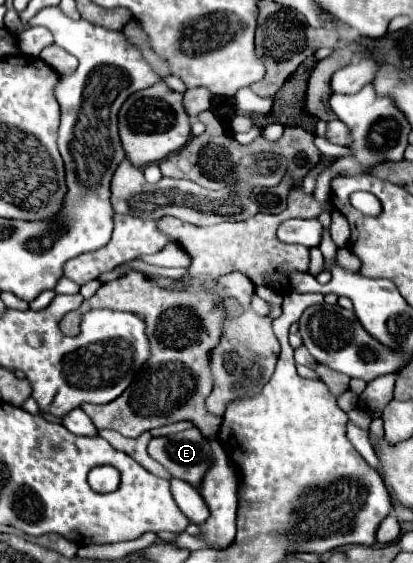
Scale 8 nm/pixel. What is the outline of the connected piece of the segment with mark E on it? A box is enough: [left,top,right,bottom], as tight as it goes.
[147,427,209,487]

